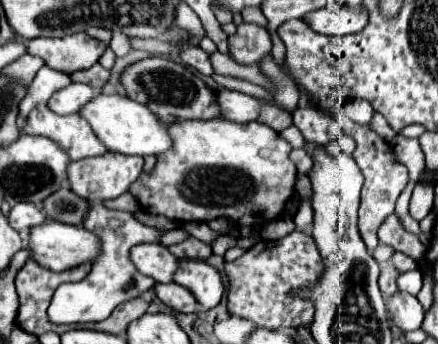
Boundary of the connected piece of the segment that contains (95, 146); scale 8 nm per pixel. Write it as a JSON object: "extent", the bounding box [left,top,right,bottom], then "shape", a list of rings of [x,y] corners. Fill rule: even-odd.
{"extent":[23,102,107,160],"shape":[[[39,102],[31,110],[31,120],[27,120],[23,134],[39,134],[55,140],[69,154],[71,160],[101,156],[107,152],[105,144],[95,138],[85,118],[81,118],[79,114],[53,114],[47,102]]]}

